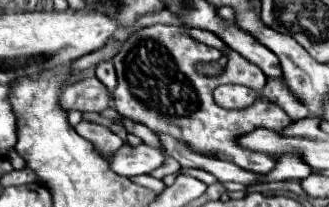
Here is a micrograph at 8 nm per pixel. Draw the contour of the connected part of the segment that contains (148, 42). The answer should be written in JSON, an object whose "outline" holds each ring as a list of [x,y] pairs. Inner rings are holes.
{"outline":[[[149,26],[147,30],[139,30],[131,34],[121,46],[121,50],[113,56],[113,64],[117,70],[117,88],[113,92],[115,110],[123,118],[131,118],[149,126],[151,130],[165,130],[167,134],[187,142],[203,156],[221,158],[233,162],[243,170],[251,170],[255,174],[267,174],[275,166],[275,158],[267,158],[267,154],[255,154],[243,150],[237,144],[237,138],[255,130],[255,128],[271,128],[283,130],[291,120],[287,114],[267,102],[257,100],[255,106],[259,108],[245,108],[245,110],[225,110],[213,102],[213,90],[219,84],[241,84],[253,90],[261,90],[267,82],[265,74],[245,60],[235,50],[227,50],[227,70],[225,74],[217,76],[215,80],[203,80],[195,74],[197,62],[213,62],[221,58],[221,50],[209,48],[193,38],[173,32],[171,26]]]}

